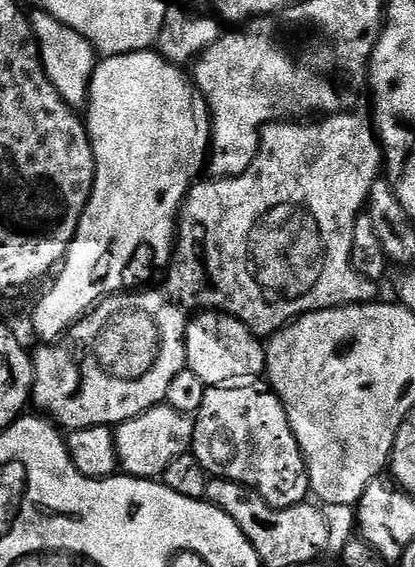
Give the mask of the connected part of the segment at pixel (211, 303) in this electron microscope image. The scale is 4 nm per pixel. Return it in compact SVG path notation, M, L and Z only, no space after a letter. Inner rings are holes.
M362 112L331 114L321 120L307 122L310 122L307 126L297 126L299 123L294 120L267 122L260 131L258 154L243 174L238 174L235 178L219 177L217 180L210 180L214 182L195 181L190 188L190 193L186 195L186 201L182 204L174 257L165 271L166 283L163 284L162 290L139 288L133 292L108 296L90 314L82 318L61 342L42 344L39 345L38 351L36 349L33 351L34 392L32 402L33 405L36 404L42 409L39 411L43 415L49 416L63 431L69 432L93 426L117 428L120 423L132 420L136 416L148 412L154 406L163 405L172 380L176 380L176 376L180 376L180 372L187 369L186 329L190 323L192 312L201 311L203 308L210 312L228 314L231 318L243 319L255 336L266 340L304 314L316 310L330 310L333 306L370 304L379 297L379 287L372 280L360 276L360 272L356 272L352 264L352 232L356 228L356 220L369 203L372 184L379 181L384 170L384 151L378 140L374 123L367 115L365 118Z

